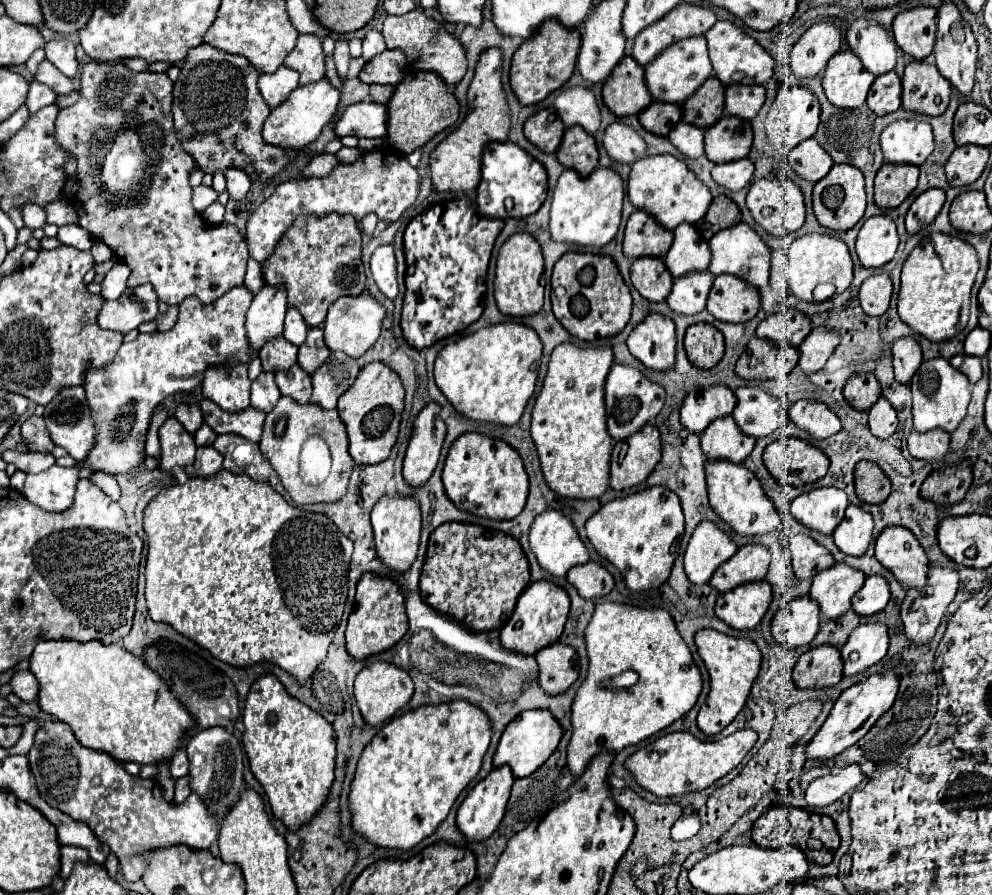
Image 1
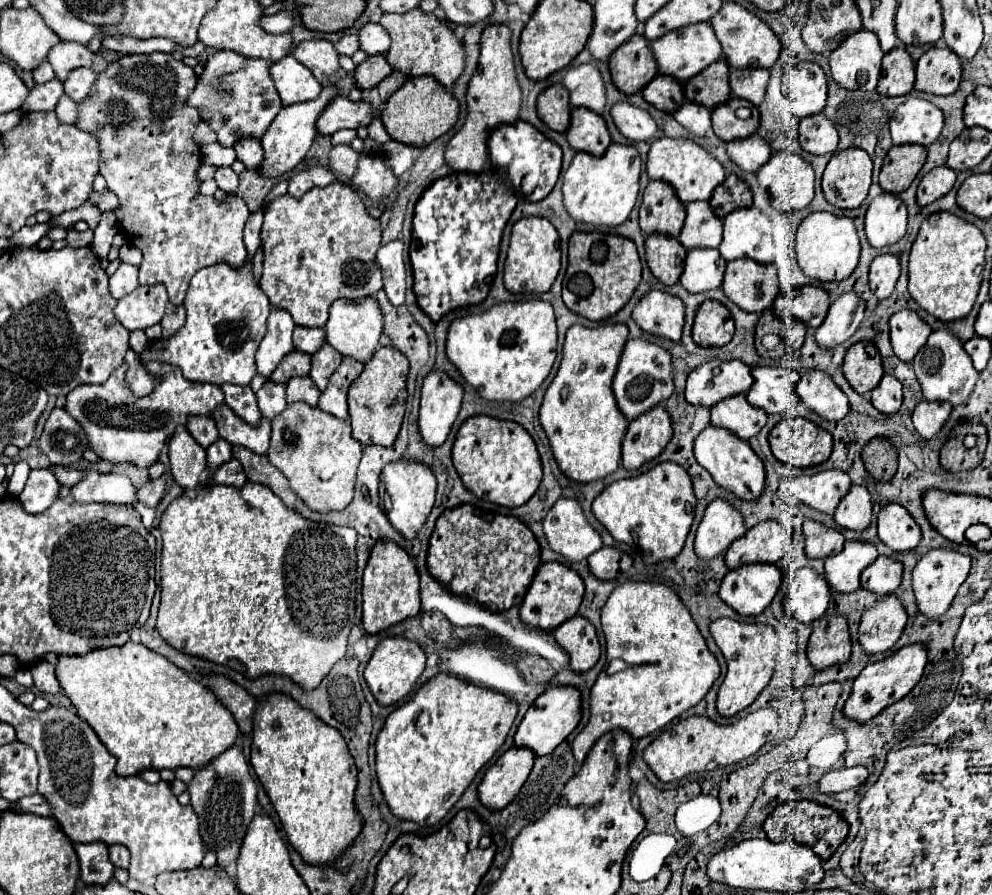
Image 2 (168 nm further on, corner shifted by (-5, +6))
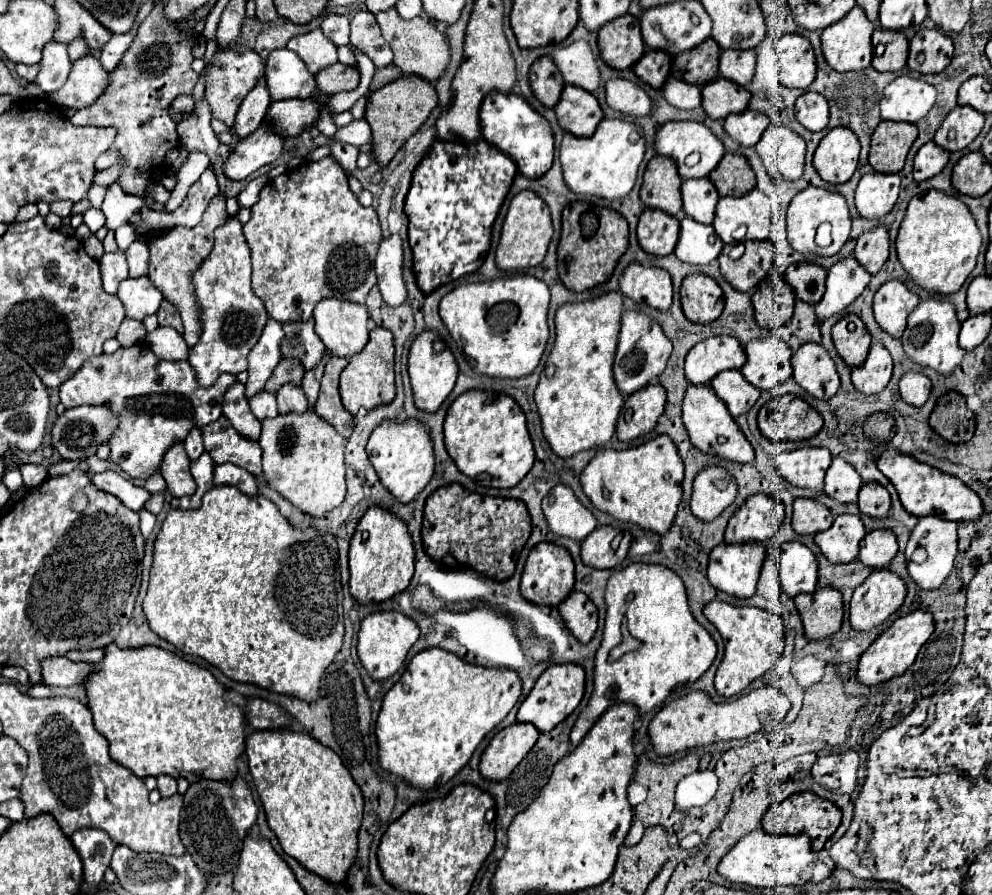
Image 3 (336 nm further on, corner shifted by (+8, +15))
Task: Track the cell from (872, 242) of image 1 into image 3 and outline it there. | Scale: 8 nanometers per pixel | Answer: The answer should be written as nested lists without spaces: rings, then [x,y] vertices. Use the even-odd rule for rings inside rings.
[[[870,171],[856,187],[856,209],[860,217],[868,221],[878,221],[888,215],[898,199],[900,177]]]

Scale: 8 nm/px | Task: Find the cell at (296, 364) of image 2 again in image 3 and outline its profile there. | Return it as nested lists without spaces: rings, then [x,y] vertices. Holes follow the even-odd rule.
[[[282,359],[282,361],[276,365],[276,369],[272,371],[272,375],[270,375],[270,379],[266,381],[264,389],[270,391],[270,393],[274,393],[280,385],[284,385],[284,383],[288,383],[288,381],[300,383],[300,381],[302,381],[302,375],[304,375],[304,367],[300,365],[298,359]]]

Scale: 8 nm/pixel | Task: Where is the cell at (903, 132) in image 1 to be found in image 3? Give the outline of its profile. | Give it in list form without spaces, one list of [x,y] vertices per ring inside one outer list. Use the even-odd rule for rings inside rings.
[[[908,75],[896,77],[886,89],[880,101],[882,121],[918,123],[928,115],[936,101],[936,89],[920,79]]]

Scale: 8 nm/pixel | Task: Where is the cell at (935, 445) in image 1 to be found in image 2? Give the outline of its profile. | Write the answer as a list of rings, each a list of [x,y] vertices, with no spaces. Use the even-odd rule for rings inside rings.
[[[921,400],[913,410],[915,430],[927,440],[933,438],[941,430],[947,416],[951,414],[951,408],[953,406],[949,406],[949,402],[925,402],[925,400]]]

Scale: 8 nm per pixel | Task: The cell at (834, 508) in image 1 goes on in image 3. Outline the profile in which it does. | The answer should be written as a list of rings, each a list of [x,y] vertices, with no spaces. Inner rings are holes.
[[[802,447],[796,451],[780,453],[776,459],[778,473],[794,487],[822,491],[824,475],[832,463],[832,453],[818,447]]]

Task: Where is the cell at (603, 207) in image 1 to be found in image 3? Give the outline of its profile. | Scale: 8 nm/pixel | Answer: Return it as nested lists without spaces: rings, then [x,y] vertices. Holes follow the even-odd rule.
[[[602,119],[596,133],[588,139],[566,133],[560,145],[560,163],[566,187],[576,195],[594,195],[606,201],[622,199],[632,191],[642,157],[642,129],[620,119]]]

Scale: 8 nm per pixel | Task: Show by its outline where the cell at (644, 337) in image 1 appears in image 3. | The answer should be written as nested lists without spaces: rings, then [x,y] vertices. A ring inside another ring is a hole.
[[[632,263],[620,277],[620,291],[624,297],[644,301],[658,311],[668,311],[672,305],[672,281],[664,269]]]

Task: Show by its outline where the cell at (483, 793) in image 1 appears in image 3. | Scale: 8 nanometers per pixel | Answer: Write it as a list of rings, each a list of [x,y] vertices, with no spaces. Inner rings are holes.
[[[512,723],[498,731],[482,753],[480,775],[490,781],[506,779],[534,747],[538,735],[538,729],[528,723]]]

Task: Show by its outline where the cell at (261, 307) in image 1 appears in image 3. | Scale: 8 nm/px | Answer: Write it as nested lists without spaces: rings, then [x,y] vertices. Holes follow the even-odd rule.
[[[268,319],[258,343],[252,347],[248,355],[246,397],[252,397],[254,393],[262,391],[264,381],[272,375],[272,369],[282,359],[282,353],[280,353],[282,337],[284,337],[282,325],[276,319]]]

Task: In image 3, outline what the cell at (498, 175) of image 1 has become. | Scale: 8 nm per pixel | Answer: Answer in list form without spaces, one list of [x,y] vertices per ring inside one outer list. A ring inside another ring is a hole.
[[[488,93],[484,97],[484,105],[480,109],[480,129],[482,139],[506,153],[518,167],[518,173],[526,179],[542,177],[554,159],[554,137],[548,121],[540,117],[532,107],[524,101],[524,97],[516,97],[514,93]]]

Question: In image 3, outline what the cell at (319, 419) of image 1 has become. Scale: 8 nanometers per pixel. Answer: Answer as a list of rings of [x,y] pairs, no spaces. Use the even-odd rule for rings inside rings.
[[[314,411],[284,413],[262,421],[262,435],[258,439],[264,451],[264,479],[272,489],[284,495],[300,511],[322,517],[338,507],[346,495],[344,483],[344,447],[346,439]]]

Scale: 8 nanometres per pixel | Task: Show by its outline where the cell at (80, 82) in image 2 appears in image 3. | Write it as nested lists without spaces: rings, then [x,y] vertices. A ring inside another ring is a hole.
[[[84,55],[72,63],[66,83],[50,95],[50,101],[62,107],[80,109],[90,105],[90,101],[96,101],[96,97],[104,91],[104,85],[108,85],[108,73],[94,55]]]

